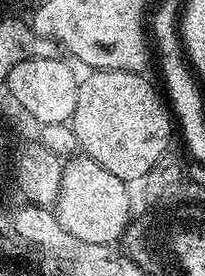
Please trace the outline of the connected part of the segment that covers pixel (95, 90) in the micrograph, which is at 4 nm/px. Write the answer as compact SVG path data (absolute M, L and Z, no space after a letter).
M93 70L79 81L75 110L70 119L76 132L79 149L106 168L115 181L134 184L137 178L154 167L160 157L167 153L174 129L174 118L163 93L137 71Z

